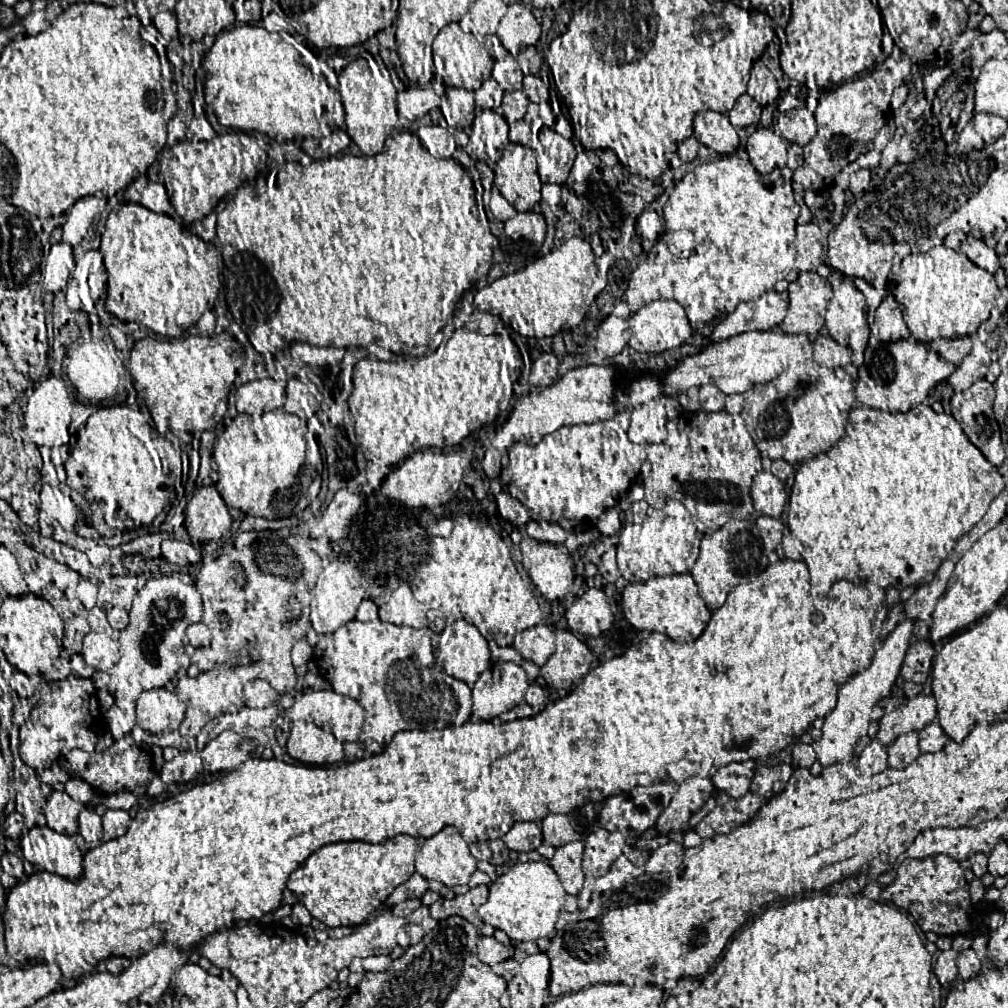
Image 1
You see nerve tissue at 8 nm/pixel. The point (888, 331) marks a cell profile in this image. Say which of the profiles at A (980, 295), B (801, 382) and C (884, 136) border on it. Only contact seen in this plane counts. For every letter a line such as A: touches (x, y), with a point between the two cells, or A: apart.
A: touches (902, 311)
B: apart
C: apart

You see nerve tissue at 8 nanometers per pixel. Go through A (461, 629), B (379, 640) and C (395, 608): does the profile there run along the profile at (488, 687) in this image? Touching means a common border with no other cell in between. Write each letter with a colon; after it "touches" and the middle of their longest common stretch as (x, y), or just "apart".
A: touches (483, 672)
B: touches (472, 702)
C: apart

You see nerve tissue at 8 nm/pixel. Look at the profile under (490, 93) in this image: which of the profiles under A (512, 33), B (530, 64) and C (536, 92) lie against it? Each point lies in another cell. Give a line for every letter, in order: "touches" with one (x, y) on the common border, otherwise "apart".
A: apart
B: apart
C: apart

